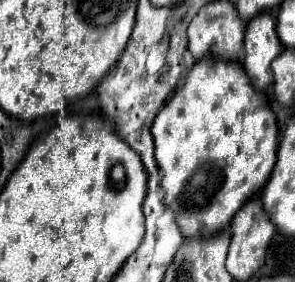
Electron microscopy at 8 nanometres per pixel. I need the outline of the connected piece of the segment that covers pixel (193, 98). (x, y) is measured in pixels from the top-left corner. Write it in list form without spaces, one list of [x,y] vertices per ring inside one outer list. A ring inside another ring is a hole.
[[[202,58],[186,74],[184,84],[158,112],[152,136],[156,142],[156,162],[162,170],[164,204],[174,212],[174,220],[186,238],[212,236],[228,226],[234,214],[258,194],[276,166],[278,126],[264,94],[256,92],[238,62]]]

